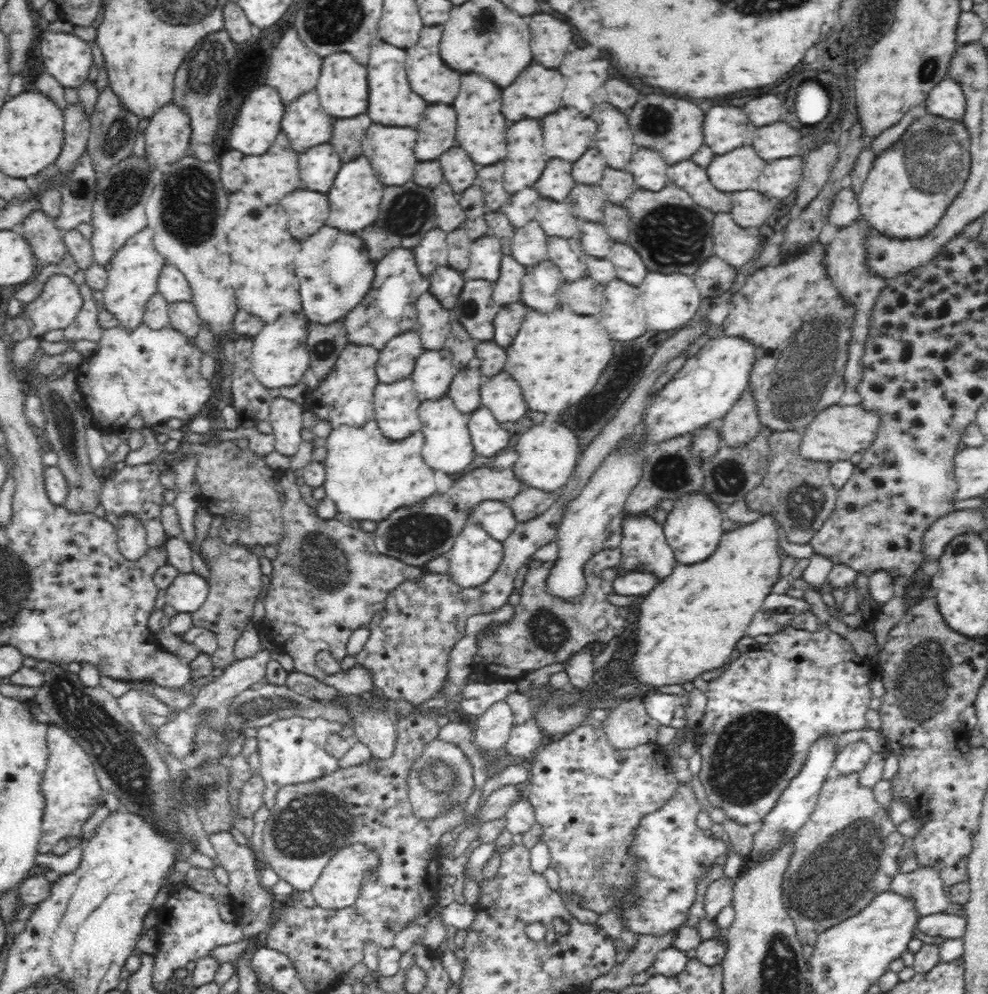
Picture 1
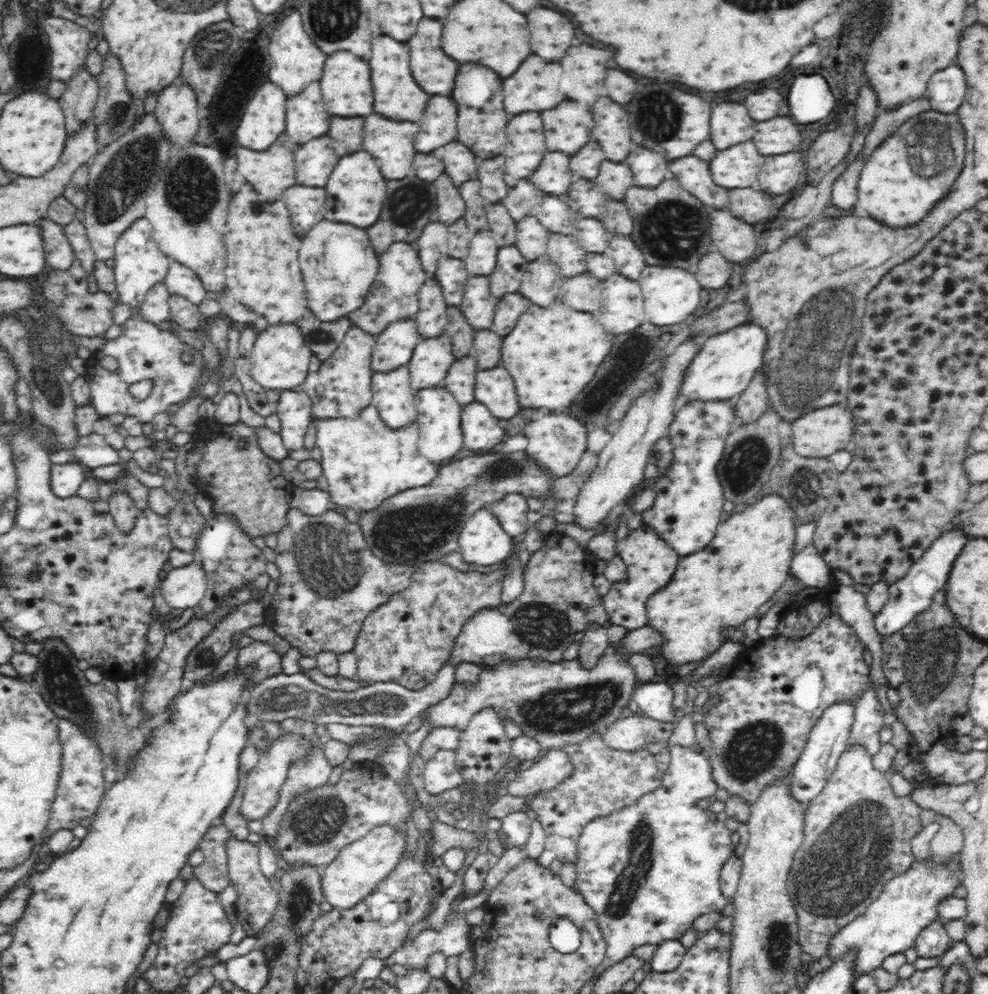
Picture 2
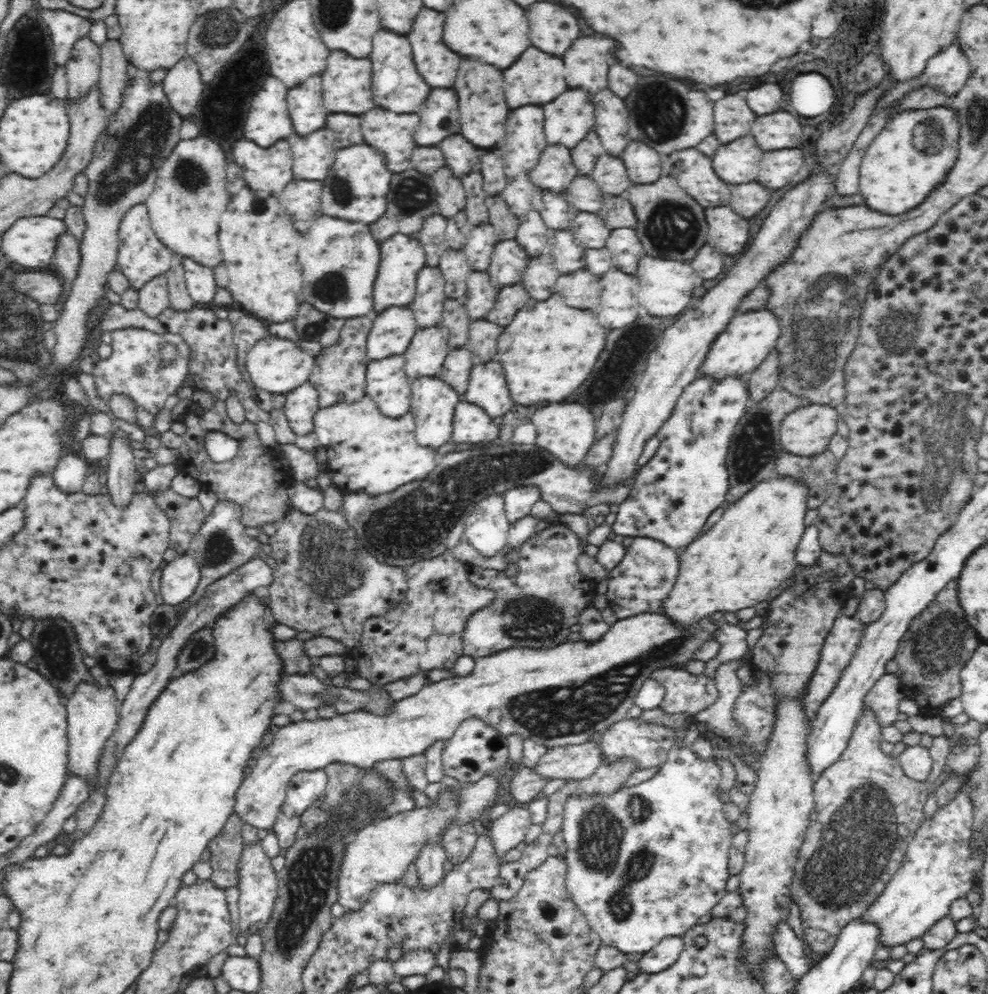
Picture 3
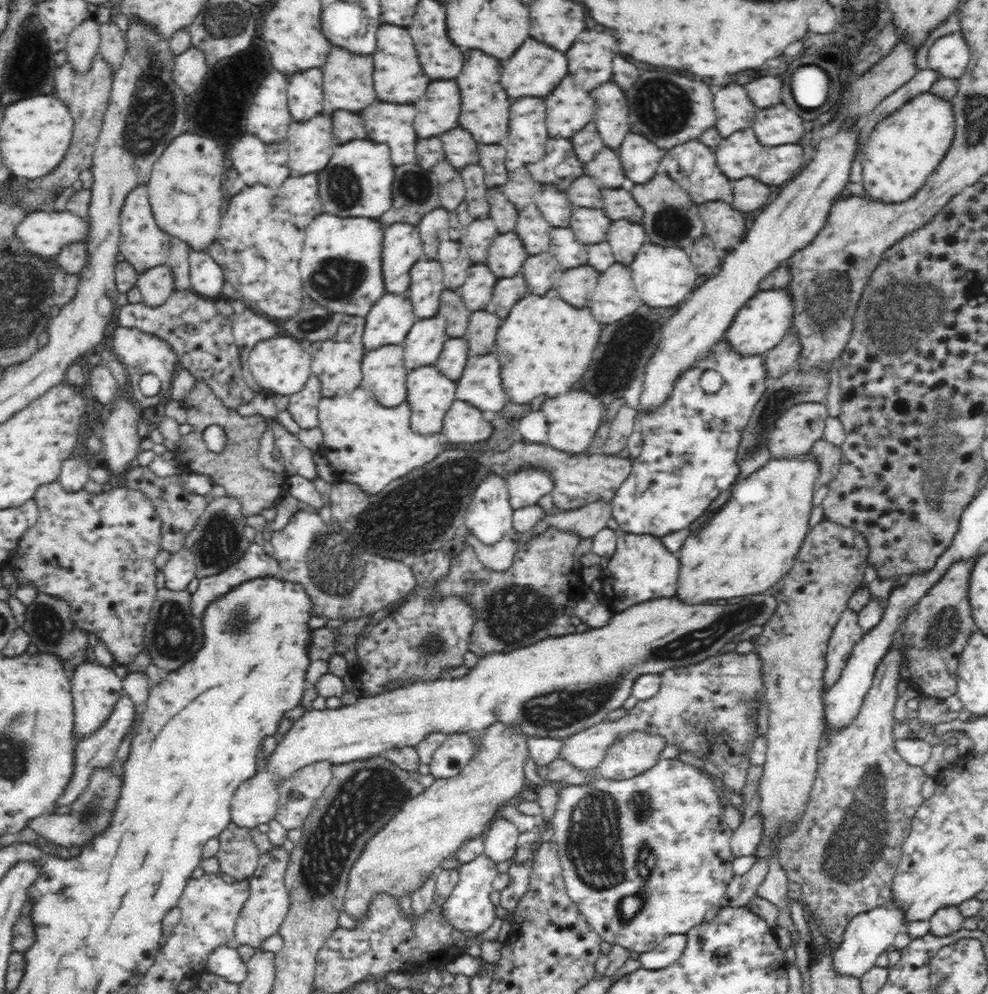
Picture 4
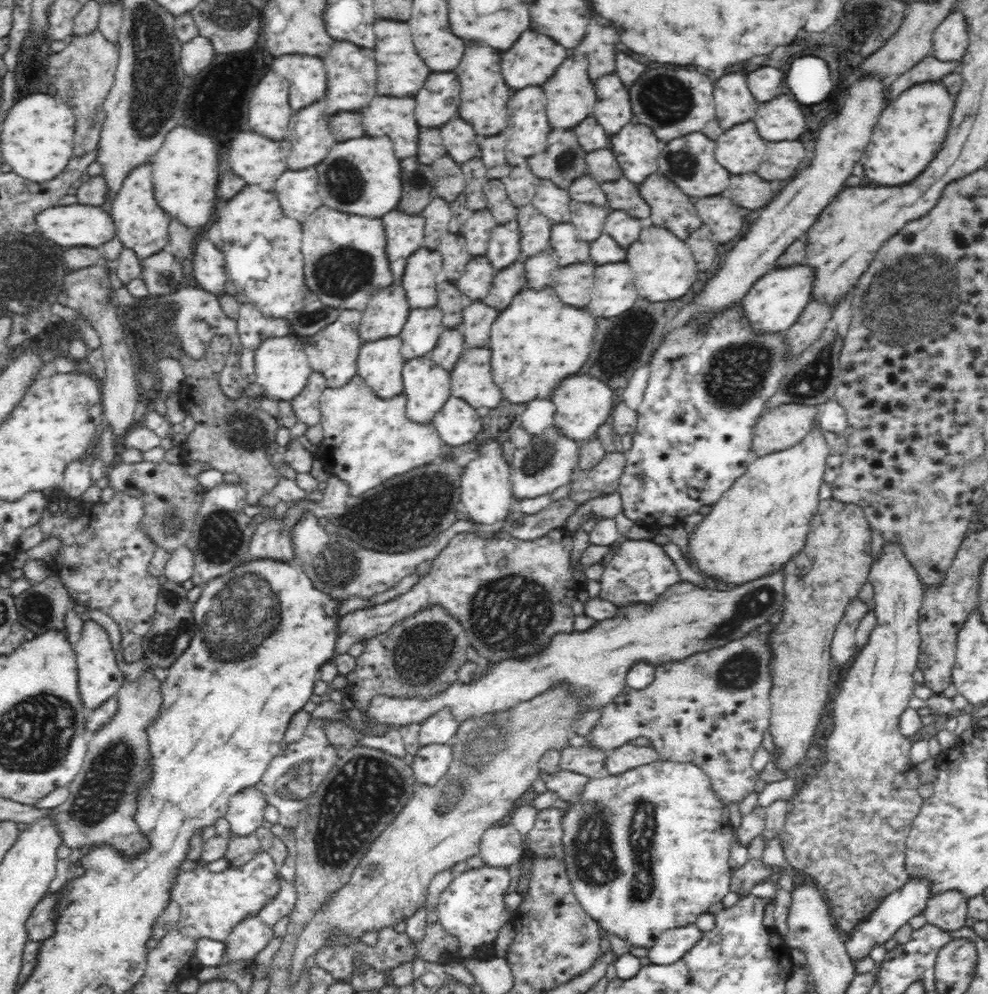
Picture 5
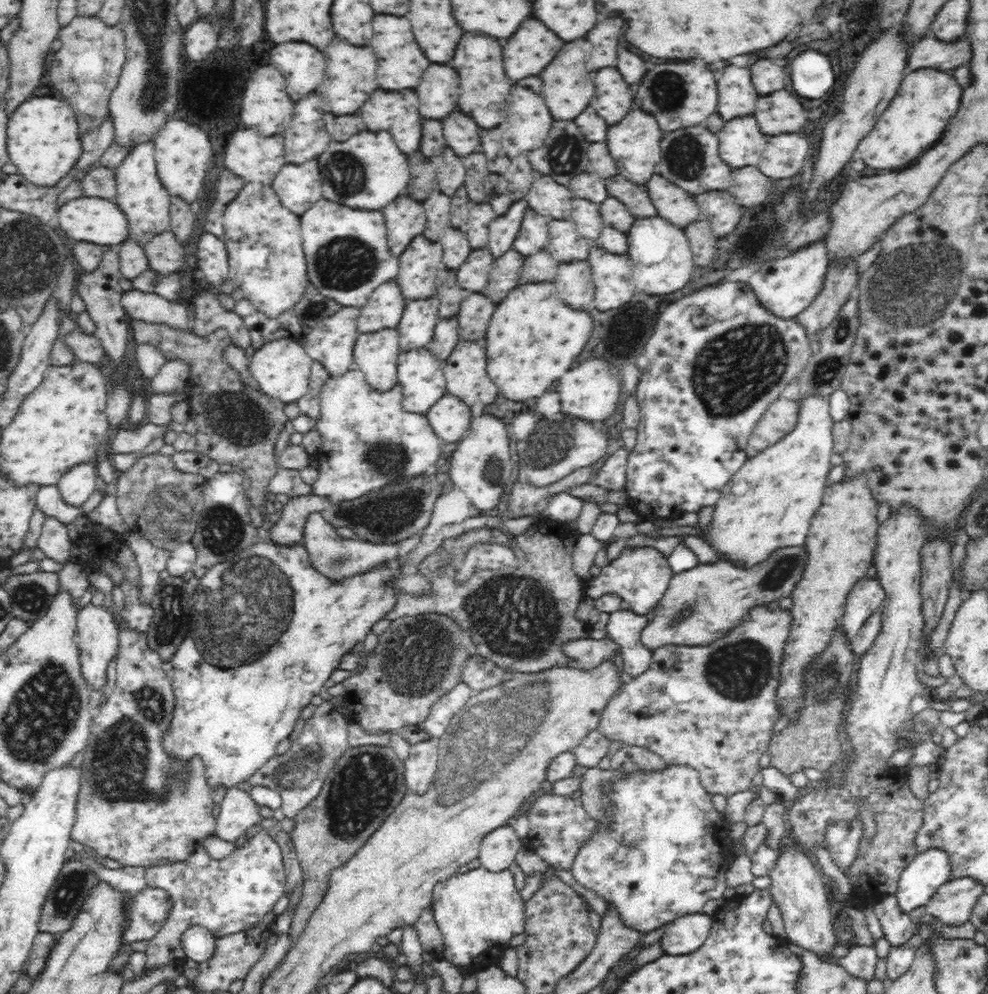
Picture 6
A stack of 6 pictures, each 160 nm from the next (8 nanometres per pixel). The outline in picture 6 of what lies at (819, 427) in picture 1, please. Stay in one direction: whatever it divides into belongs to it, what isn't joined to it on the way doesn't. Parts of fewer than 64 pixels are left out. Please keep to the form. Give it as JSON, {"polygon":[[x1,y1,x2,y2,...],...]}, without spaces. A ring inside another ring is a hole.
{"polygon":[[783,397,769,404,764,415,756,423,748,439,745,451,748,457,756,456,770,445,782,440,783,436,798,424,799,403]]}

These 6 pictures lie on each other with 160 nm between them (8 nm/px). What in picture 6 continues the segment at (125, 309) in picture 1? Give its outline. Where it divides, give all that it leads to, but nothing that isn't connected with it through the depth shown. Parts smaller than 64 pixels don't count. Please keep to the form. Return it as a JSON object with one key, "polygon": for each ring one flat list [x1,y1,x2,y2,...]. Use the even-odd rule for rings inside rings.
{"polygon":[[152,141,136,145,122,164,115,169,116,196,112,200,125,214,129,225,129,238,144,248,156,235,171,231,171,196,158,178,155,147]]}

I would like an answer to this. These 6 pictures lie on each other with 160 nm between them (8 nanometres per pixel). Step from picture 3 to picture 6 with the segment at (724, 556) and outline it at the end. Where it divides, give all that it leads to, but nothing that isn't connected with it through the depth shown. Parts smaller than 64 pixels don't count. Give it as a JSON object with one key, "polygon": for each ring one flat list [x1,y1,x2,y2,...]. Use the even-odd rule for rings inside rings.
{"polygon":[[818,395,802,398,799,402,798,424,795,424,782,440,765,448,756,456,749,457,723,488,715,504,706,539,716,554,725,553,730,562,748,569,767,560,778,548,804,546,811,520,822,505,828,485,830,458,834,446,833,426,828,398]]}

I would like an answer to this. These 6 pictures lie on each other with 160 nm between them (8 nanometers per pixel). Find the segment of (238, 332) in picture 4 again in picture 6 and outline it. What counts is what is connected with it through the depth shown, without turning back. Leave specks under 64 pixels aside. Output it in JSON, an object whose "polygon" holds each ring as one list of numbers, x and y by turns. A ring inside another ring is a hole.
{"polygon":[[250,300,236,301,233,311,240,315,244,321,244,327,250,333,250,346,255,350,267,342,280,340,280,338,290,338,290,336,294,338,294,336,300,336,304,333,294,312,290,314,286,311,276,318,270,318,258,310]]}

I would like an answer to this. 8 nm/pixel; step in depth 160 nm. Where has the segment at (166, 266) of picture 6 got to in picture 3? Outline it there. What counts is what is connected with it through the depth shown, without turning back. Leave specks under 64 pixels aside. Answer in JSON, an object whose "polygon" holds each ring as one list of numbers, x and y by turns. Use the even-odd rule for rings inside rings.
{"polygon":[[166,275,157,276,146,281,146,284,143,284,139,290,138,308,146,316,154,318,171,306,169,298]]}

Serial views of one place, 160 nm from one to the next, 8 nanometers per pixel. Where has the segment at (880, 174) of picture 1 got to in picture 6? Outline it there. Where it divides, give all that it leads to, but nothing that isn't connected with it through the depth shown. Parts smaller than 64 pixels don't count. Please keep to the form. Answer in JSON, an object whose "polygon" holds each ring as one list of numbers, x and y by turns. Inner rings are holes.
{"polygon":[[923,68,915,69,915,72,908,73,904,78,896,97,891,100,890,106,888,109,878,118,878,121,875,122,874,128,871,129,869,133,862,139,862,144,858,145,858,152,862,161,868,166,868,168,873,168,875,170,883,170,883,172,888,171,898,171,905,169,907,166,910,166,912,162,918,160,924,152,927,152,928,149,932,147,932,144,936,144,940,137,943,135,943,132,946,130,946,126,954,119,954,116,958,113,958,108,961,107,963,89,957,84,957,80,953,78,952,73,942,72,935,68]]}

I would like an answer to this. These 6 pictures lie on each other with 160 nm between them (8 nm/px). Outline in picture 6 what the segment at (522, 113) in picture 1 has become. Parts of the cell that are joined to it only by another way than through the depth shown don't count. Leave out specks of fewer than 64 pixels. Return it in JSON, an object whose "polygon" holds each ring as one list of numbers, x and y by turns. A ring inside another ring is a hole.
{"polygon":[[528,18,520,30,504,46,504,70,510,80,518,82,526,76,540,74,550,60,560,52,562,40,548,30,540,20]]}

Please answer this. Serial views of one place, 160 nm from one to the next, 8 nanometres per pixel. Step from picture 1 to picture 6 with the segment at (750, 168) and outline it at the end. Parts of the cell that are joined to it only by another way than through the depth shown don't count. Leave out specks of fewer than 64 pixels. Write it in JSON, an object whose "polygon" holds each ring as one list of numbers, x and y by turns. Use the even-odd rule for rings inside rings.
{"polygon":[[752,116,730,120,716,133,719,140,719,156,732,169,760,163,760,152,765,150,769,139]]}

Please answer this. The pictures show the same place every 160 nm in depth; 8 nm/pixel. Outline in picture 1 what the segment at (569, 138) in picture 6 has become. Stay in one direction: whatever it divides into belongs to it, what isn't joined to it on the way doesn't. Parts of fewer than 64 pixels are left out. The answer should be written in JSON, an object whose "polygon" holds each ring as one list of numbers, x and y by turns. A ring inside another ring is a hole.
{"polygon":[[547,161,546,170,542,172,533,187,541,194,542,198,564,200,575,185,575,180,570,172,572,172,570,162]]}

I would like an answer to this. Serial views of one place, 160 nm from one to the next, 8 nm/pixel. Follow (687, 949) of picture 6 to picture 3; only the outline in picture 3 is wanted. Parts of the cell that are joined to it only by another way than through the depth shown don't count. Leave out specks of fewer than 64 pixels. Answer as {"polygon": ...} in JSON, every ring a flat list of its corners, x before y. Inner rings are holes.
{"polygon":[[671,936,661,939,652,950,643,953,638,963,640,972,654,974,666,970,678,960,683,948,683,937]]}

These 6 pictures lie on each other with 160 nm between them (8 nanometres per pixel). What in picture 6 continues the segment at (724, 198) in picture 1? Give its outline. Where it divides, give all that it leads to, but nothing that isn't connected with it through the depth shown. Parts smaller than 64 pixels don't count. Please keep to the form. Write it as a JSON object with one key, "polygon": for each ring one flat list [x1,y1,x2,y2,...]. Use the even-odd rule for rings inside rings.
{"polygon":[[703,124,692,125,674,132,664,131,661,150,662,160,659,160,657,173,692,195,716,190,726,191,732,184,733,169,719,156,718,135]]}

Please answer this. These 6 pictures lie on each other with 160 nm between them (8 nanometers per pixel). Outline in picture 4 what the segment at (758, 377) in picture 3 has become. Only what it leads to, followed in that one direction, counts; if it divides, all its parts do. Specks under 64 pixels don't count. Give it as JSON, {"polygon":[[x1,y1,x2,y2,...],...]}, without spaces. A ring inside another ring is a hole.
{"polygon":[[790,328,784,338,766,354,765,370,768,378,780,379,794,369,800,356,800,341,794,329]]}

